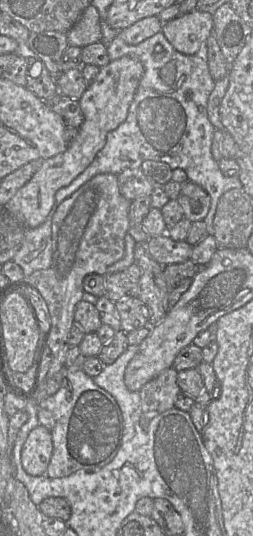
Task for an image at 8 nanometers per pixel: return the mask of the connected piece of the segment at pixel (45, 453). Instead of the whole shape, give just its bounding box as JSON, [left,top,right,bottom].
[21,424,53,476]

